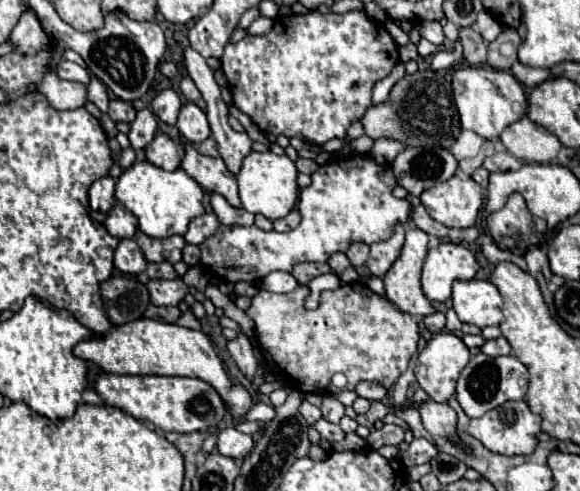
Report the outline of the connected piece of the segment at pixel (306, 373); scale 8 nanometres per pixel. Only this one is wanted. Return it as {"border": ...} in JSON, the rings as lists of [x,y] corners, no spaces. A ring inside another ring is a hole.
{"border":[[[299,285],[291,293],[271,293],[259,291],[251,307],[245,311],[247,317],[255,323],[255,335],[263,359],[267,367],[283,383],[283,387],[297,389],[303,393],[317,393],[317,395],[331,395],[339,393],[337,387],[331,385],[331,377],[335,373],[343,373],[347,377],[345,389],[355,389],[359,381],[379,381],[385,387],[391,387],[401,373],[405,373],[411,355],[417,351],[419,341],[419,327],[417,321],[395,309],[387,299],[371,293],[365,285],[341,285],[337,291],[321,291],[321,303],[315,311],[307,311],[303,307],[305,297],[309,295],[309,287]]]}

